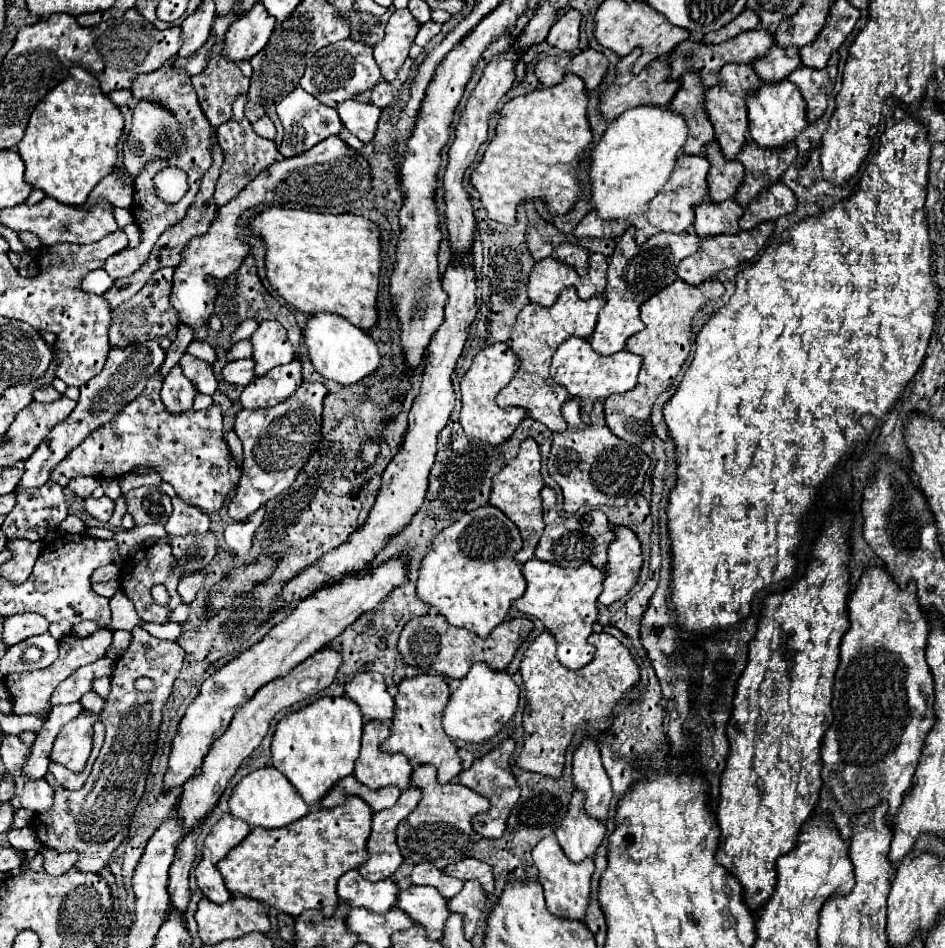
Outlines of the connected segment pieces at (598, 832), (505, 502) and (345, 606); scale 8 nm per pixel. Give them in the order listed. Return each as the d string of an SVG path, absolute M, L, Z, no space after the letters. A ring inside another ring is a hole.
M575 790L573 798L569 802L569 810L567 810L561 826L555 830L555 836L557 836L563 852L573 862L593 858L597 846L601 844L601 840L607 832L603 822L589 818L589 814L583 808L583 802L585 802L585 794Z
M527 438L519 446L519 454L493 478L493 490L489 496L489 504L499 508L503 514L507 514L509 520L515 522L515 526L521 532L523 538L523 548L515 554L515 560L519 564L525 564L527 560L533 558L535 546L543 534L543 508L541 508L541 498L539 492L545 486L543 476L539 472L541 468L541 452L539 446L533 438Z
M393 558L367 576L347 576L335 586L315 592L313 596L301 600L283 622L275 624L261 642L253 644L249 650L245 650L243 654L227 662L223 668L219 668L215 674L211 674L203 682L199 696L189 704L177 728L177 736L171 742L169 768L163 778L163 790L183 786L191 776L197 774L203 756L209 752L213 740L225 732L235 710L239 710L263 684L277 676L289 674L293 666L313 656L313 652L325 648L327 642L339 636L341 630L353 624L363 612L373 610L393 590L393 586L403 584L405 574L407 570L403 558Z

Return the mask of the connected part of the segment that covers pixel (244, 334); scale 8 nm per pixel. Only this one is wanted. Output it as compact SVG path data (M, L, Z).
M245 320L245 322L241 322L237 328L235 328L235 332L231 334L231 342L235 344L235 342L239 342L239 340L245 340L245 338L249 338L255 330L257 330L257 322L255 320Z

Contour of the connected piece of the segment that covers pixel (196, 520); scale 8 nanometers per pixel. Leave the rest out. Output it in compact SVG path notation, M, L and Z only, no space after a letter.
M175 496L173 498L173 512L169 516L169 522L165 524L165 530L169 534L179 534L179 536L205 534L209 530L207 520L209 520L209 516L203 510L189 506L179 496Z

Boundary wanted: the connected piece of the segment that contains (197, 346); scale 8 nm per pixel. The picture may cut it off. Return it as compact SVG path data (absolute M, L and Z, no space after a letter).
M191 342L189 348L187 348L187 352L193 354L193 356L197 356L197 358L203 358L203 360L209 362L209 364L213 364L215 358L217 358L215 350L213 350L209 344L203 344L203 342Z

